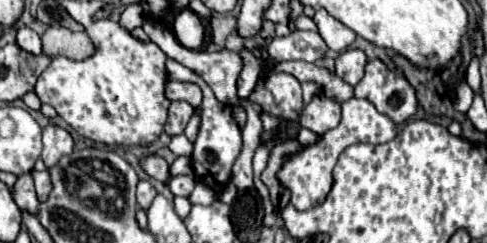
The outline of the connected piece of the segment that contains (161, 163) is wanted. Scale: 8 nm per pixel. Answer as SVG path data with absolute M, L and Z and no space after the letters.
M147 156L141 160L141 166L151 178L159 182L169 182L169 164L161 156Z

